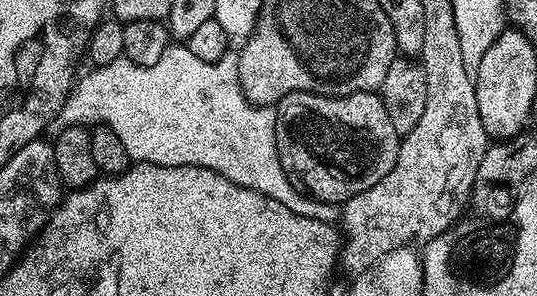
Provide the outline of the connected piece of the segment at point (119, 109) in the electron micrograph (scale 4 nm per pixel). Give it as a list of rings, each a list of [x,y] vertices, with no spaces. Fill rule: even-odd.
[[[172,43],[153,66],[137,66],[126,56],[118,56],[103,68],[92,67],[88,76],[76,79],[61,110],[51,119],[50,131],[59,133],[66,128],[102,126],[113,130],[121,138],[121,146],[132,161],[161,166],[197,166],[208,168],[249,190],[257,190],[301,214],[305,218],[317,218],[328,222],[340,219],[341,208],[326,204],[304,194],[293,183],[281,166],[275,137],[275,108],[252,104],[241,90],[239,61],[234,55],[222,56],[217,62],[201,62],[182,43]]]

